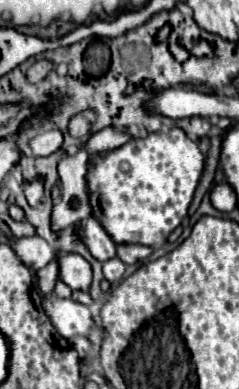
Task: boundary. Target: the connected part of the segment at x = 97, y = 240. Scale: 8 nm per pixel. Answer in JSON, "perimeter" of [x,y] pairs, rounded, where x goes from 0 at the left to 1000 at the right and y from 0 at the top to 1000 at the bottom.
{"perimeter":[[[385,555],[351,571],[351,622],[377,653],[418,674],[444,674],[485,658],[477,617],[452,607],[452,596],[435,596],[435,586],[418,586],[418,576],[402,576],[402,560]]]}

